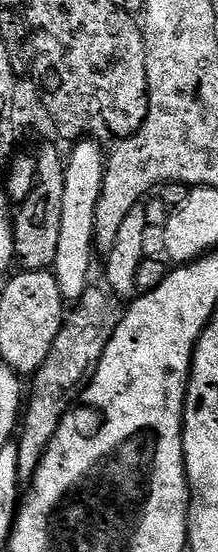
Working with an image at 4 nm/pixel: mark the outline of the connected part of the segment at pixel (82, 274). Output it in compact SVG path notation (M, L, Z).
M79 141L65 159L65 205L61 205L61 238L57 244L57 257L53 272L63 298L74 305L85 294L91 275L91 251L95 247L95 214L101 197L105 151L95 141Z

